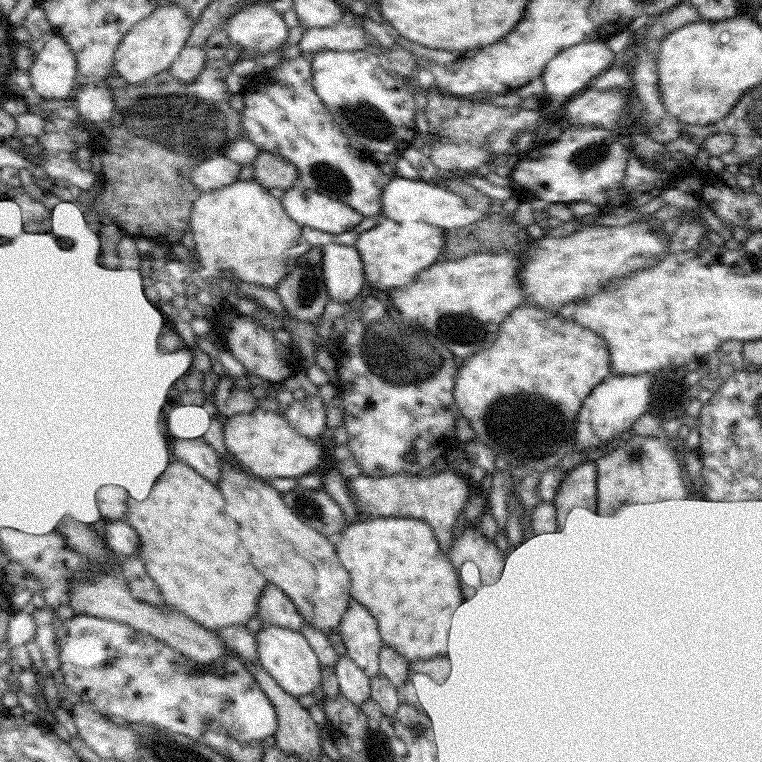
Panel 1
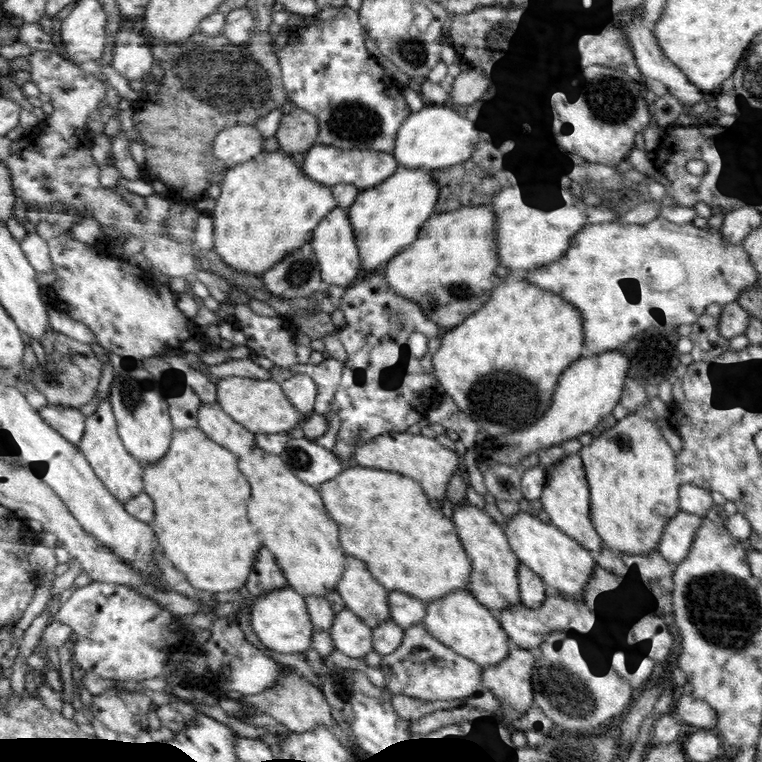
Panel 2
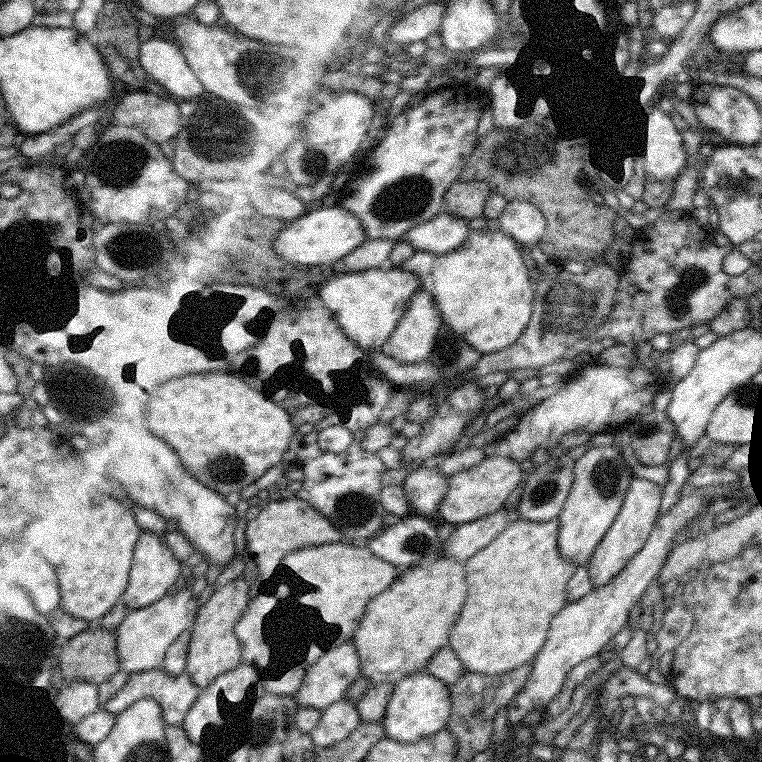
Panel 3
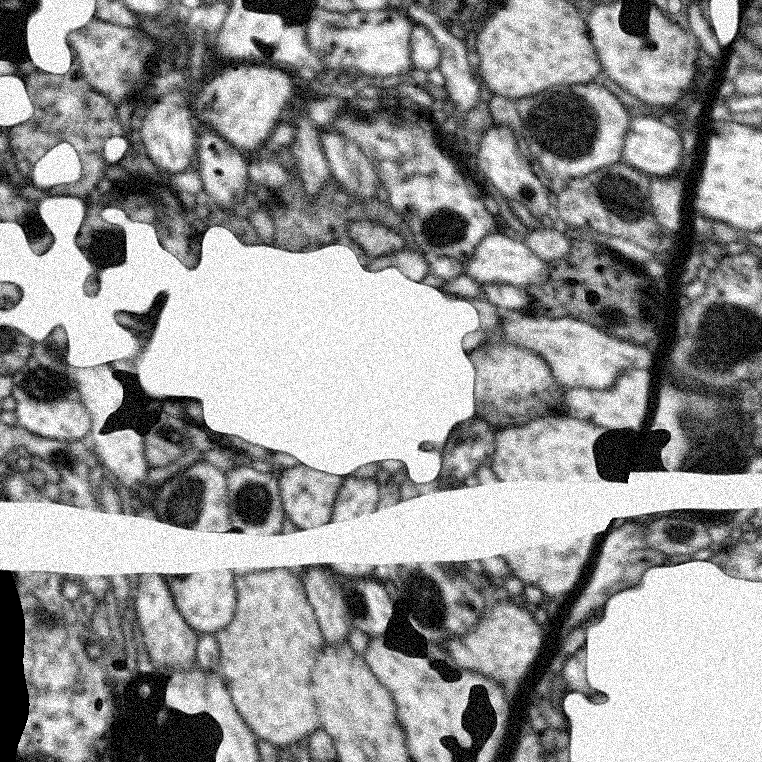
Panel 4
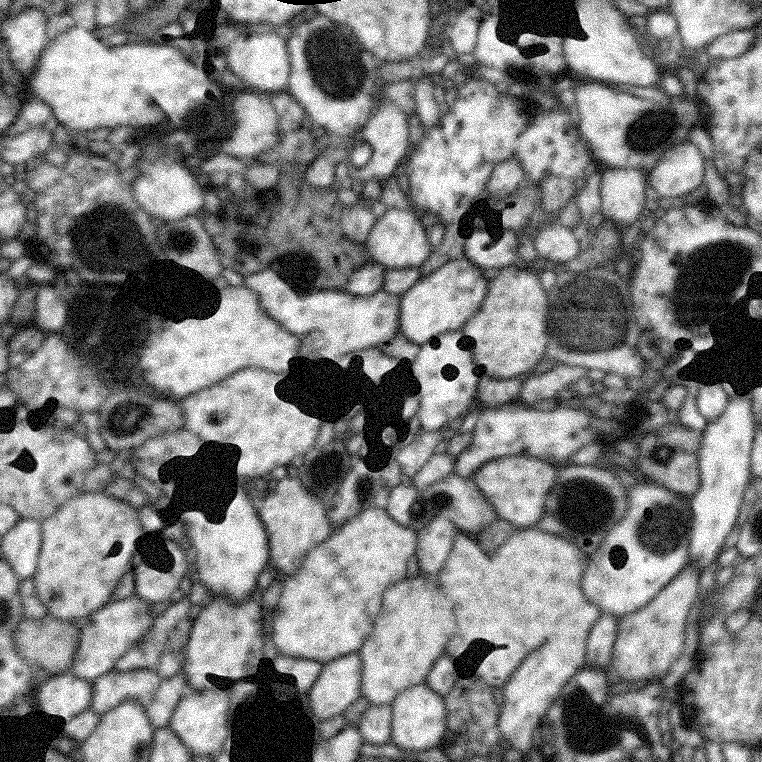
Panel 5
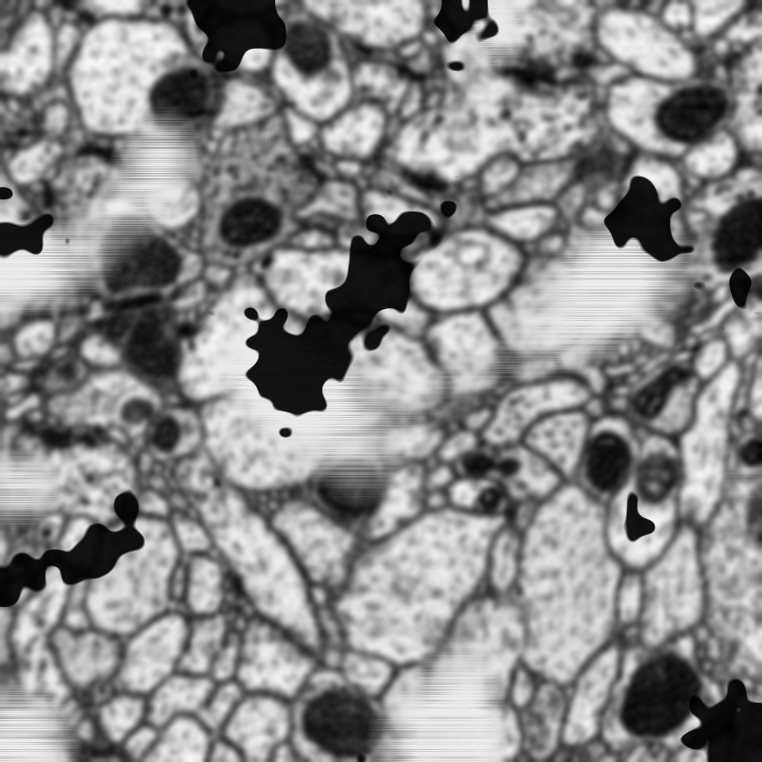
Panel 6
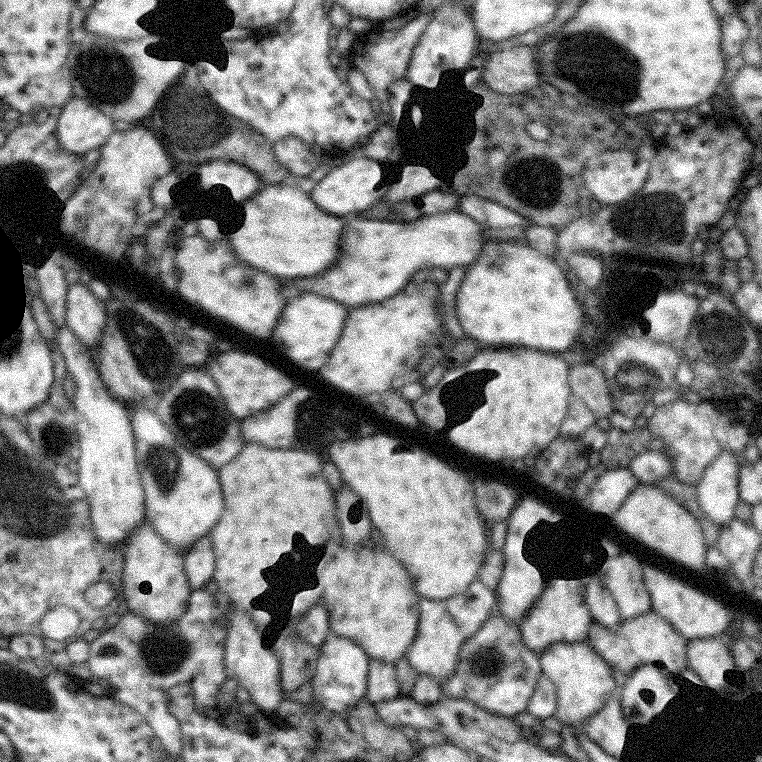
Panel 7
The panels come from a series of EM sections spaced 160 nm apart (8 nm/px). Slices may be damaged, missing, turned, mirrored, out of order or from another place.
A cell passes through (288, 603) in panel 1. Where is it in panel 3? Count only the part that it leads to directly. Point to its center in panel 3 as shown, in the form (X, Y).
(443, 666)

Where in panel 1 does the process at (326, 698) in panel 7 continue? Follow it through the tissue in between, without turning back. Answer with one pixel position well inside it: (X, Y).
(285, 653)

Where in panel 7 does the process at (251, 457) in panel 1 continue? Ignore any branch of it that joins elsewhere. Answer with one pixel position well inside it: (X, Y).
(254, 383)

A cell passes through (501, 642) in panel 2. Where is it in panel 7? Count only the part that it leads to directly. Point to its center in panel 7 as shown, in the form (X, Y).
(585, 681)

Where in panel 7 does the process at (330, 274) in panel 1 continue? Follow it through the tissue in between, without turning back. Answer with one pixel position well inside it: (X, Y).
(300, 346)

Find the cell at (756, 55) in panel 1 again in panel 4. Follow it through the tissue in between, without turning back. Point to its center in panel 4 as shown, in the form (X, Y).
(730, 173)

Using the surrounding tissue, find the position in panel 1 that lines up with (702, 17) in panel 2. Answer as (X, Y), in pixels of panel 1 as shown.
(686, 59)

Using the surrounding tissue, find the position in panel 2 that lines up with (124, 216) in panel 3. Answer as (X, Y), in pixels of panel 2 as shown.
(598, 153)

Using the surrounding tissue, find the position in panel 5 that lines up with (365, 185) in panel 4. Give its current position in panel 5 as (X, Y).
(504, 168)

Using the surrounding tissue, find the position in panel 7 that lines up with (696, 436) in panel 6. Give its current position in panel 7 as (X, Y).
(105, 404)

